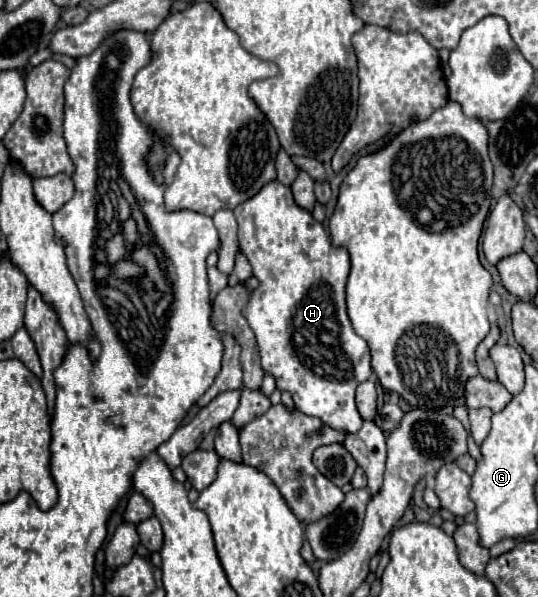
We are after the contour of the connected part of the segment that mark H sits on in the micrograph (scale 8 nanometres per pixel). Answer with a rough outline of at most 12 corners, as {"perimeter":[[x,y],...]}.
{"perimeter":[[277,179],[237,205],[243,315],[301,413],[345,433],[373,375],[347,249]]}

